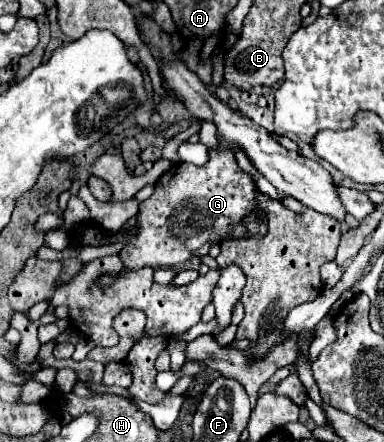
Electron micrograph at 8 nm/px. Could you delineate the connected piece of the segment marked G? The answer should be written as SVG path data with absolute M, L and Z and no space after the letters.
M220 146L220 150L208 150L208 162L204 166L186 162L174 164L158 178L154 194L140 204L140 232L118 256L130 270L144 266L176 266L194 256L206 256L212 244L220 244L228 238L246 238L248 230L244 218L248 214L256 214L260 220L260 236L264 236L266 222L262 210L256 206L256 196L258 186L254 176L236 164L230 148Z

